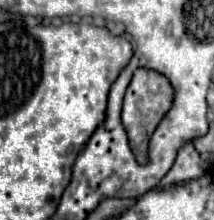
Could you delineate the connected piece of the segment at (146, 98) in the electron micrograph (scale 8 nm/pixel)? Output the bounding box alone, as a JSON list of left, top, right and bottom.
[122,69,174,163]

